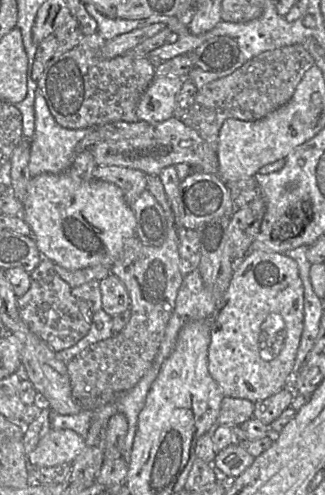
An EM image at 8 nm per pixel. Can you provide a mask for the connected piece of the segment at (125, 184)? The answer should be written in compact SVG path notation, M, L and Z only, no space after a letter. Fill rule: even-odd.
M97 166L90 174L91 178L120 187L129 206L146 191L147 176L142 171L119 166Z

